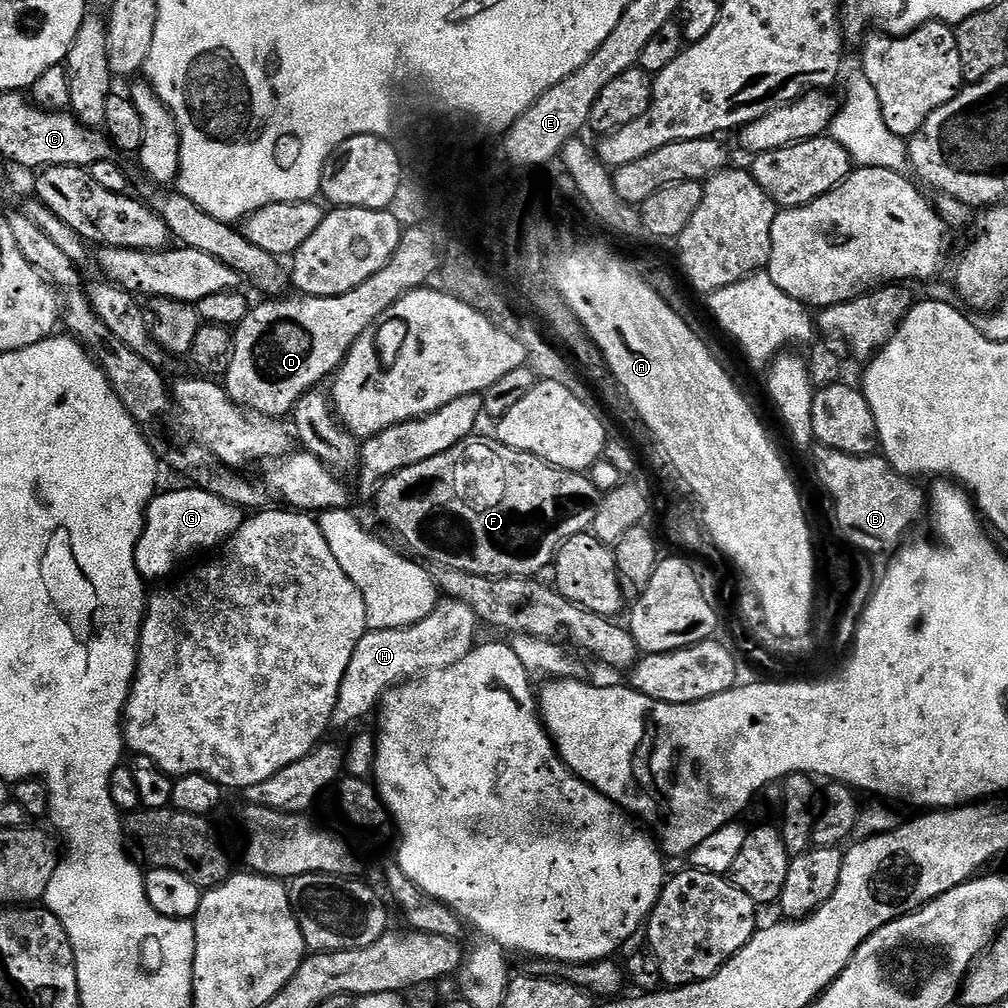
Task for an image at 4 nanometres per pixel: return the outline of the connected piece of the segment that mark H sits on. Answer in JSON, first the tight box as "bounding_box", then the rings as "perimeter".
{"bounding_box":[332,598,482,728],"perimeter":[[[444,598],[437,603],[436,609],[422,622],[414,622],[405,628],[374,628],[364,633],[358,646],[354,646],[354,654],[350,654],[350,666],[346,666],[346,674],[342,678],[342,686],[338,690],[338,702],[334,706],[332,724],[344,728],[363,716],[373,715],[374,709],[384,699],[389,688],[395,688],[401,682],[423,677],[434,670],[452,666],[466,654],[470,654],[477,643],[476,631],[482,628],[482,621],[475,610],[465,601]]]}

